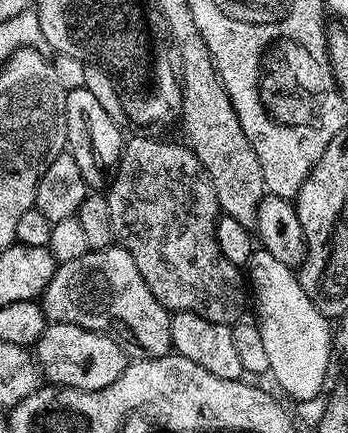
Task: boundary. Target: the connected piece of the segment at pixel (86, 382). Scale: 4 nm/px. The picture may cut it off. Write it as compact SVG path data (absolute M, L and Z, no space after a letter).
M50 323L38 336L32 352L42 376L51 385L63 385L84 391L100 391L108 383L116 383L128 364L127 350L109 333L97 333L72 323Z

